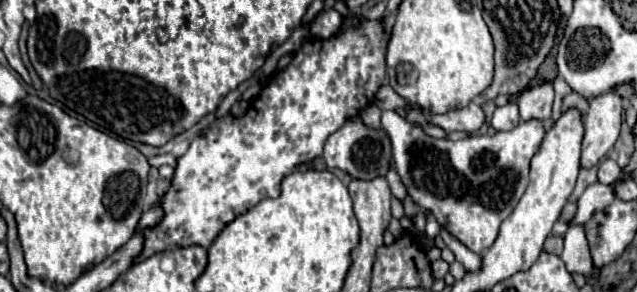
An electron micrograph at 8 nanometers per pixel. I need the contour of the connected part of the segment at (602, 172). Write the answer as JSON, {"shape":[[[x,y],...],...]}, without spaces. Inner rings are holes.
{"shape":[[[605,157],[599,163],[599,181],[601,183],[613,183],[613,181],[619,179],[619,175],[621,175],[621,167],[613,159]]]}

